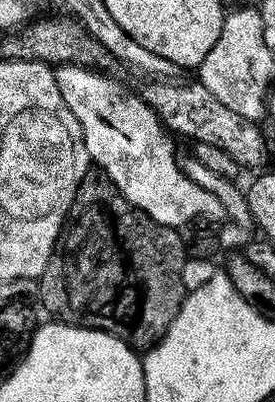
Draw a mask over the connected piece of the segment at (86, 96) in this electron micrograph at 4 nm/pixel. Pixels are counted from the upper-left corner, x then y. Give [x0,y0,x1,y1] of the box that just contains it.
[54,64,224,229]

